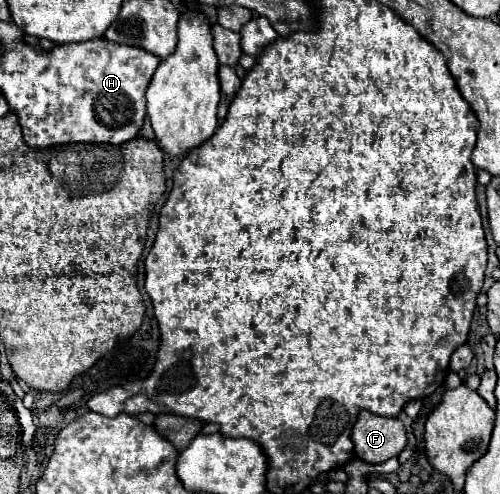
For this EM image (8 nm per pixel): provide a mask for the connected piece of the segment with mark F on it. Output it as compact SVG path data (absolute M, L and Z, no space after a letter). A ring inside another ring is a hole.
M361 410L351 432L351 440L359 460L379 464L397 456L407 446L407 432L397 418L375 416L369 410Z

